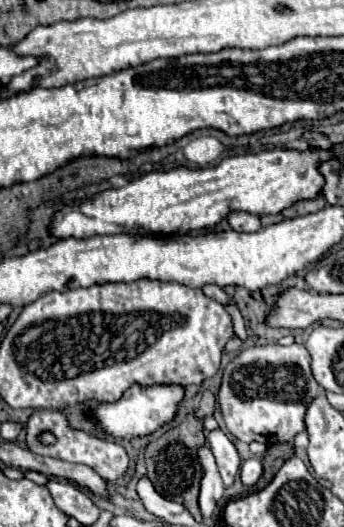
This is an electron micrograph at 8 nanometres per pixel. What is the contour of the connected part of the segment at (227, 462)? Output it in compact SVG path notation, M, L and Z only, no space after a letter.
M220 428L210 430L206 434L206 442L216 456L216 464L224 484L230 486L238 478L238 470L240 470L240 456L234 442Z

